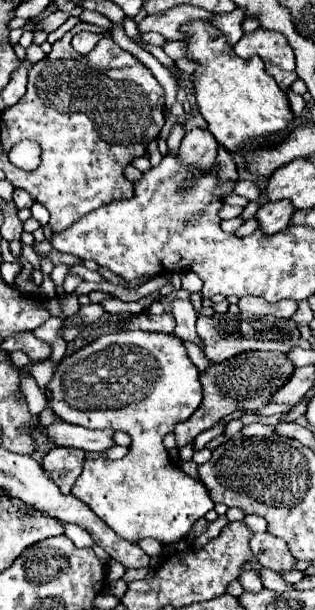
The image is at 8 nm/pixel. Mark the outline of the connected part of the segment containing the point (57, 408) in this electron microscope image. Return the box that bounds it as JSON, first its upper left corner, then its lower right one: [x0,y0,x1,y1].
[46,331,214,547]

